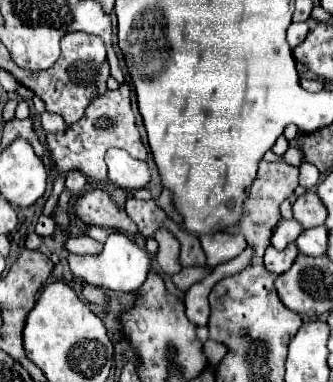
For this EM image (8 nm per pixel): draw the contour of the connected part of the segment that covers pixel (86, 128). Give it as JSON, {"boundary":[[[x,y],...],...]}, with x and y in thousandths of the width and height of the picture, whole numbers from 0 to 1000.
{"boundary":[[[363,223],[345,238],[321,238],[309,254],[285,259],[255,301],[243,306],[243,317],[231,317],[225,327],[207,327],[207,338],[195,348],[171,348],[171,353],[141,353],[141,380],[153,395],[153,421],[165,432],[165,453],[189,448],[207,453],[219,442],[255,453],[261,463],[273,463],[279,474],[321,474],[321,437],[315,437],[315,395],[333,385],[357,385],[387,395],[393,411],[411,411],[423,421],[435,421],[447,411],[447,395],[423,364],[423,348],[411,338],[411,317],[393,285],[393,238],[387,223]]]}

